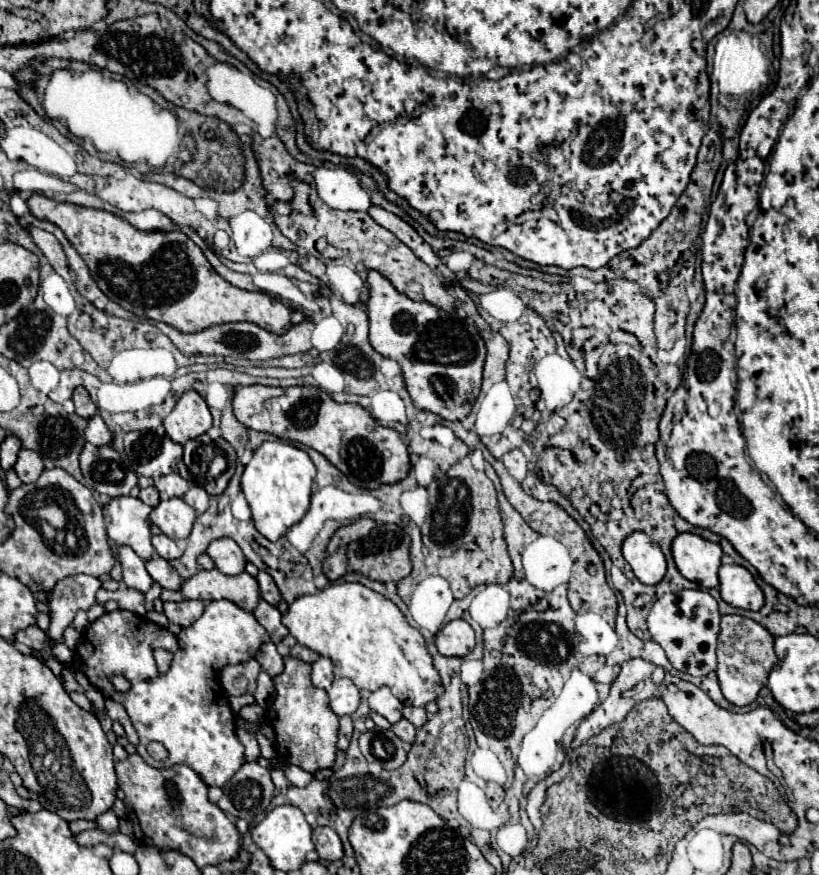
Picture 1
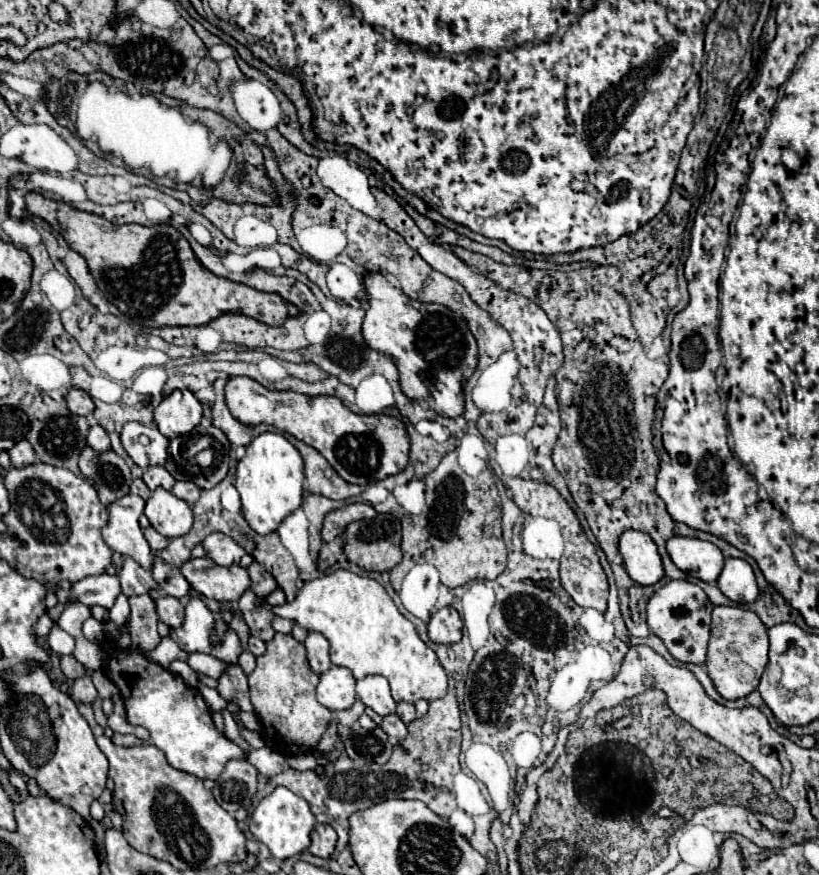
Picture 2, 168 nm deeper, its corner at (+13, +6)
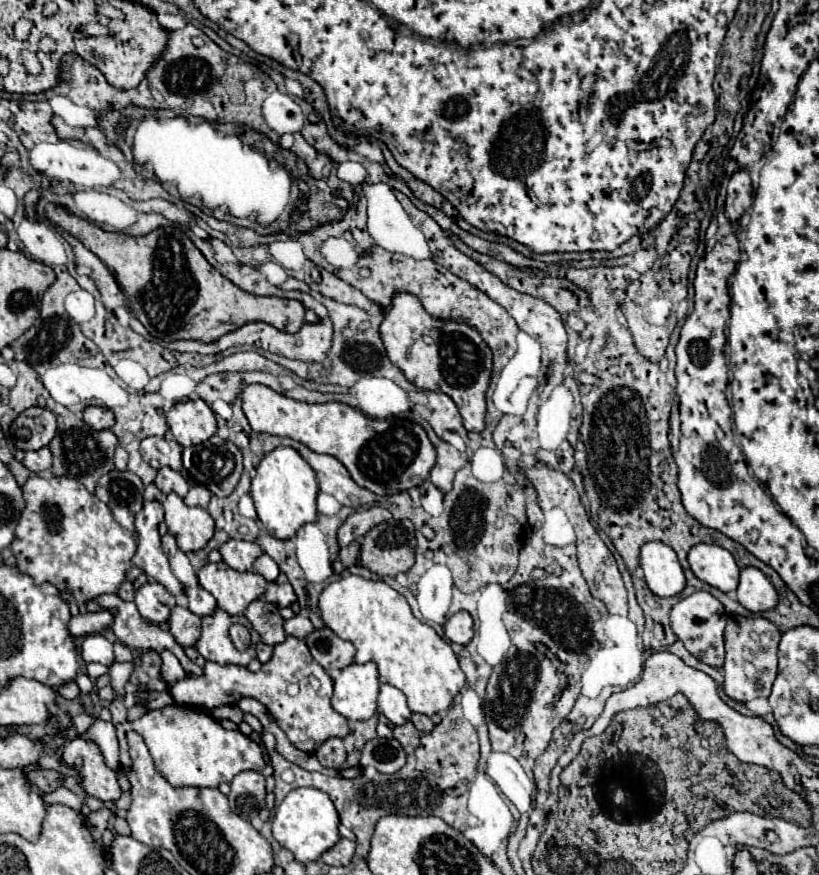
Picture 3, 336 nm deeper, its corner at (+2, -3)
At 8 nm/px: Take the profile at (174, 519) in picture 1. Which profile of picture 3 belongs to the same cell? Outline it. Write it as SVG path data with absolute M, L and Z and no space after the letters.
M168 494L164 510L168 532L176 538L182 552L198 552L212 540L214 518L204 508L190 508L178 494Z

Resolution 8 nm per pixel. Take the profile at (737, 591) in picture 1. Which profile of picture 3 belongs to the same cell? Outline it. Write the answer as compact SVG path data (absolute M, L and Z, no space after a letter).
M744 568L740 572L738 602L750 612L766 612L778 604L778 592L772 582L758 568Z

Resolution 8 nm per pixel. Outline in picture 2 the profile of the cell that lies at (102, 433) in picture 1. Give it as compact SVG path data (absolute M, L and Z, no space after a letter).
M93 423L93 425L91 425L91 429L89 429L87 445L89 445L91 449L95 449L95 451L107 451L107 449L111 449L107 433L105 433L97 423Z

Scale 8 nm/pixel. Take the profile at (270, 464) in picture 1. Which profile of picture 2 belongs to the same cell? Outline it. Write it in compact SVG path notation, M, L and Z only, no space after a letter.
M261 433L247 445L245 457L237 463L235 487L241 495L241 513L255 533L273 533L289 513L301 507L303 479L301 453L281 433Z

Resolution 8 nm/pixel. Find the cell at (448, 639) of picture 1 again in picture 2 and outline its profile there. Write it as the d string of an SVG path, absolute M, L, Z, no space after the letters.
M453 607L439 609L435 615L431 615L431 621L427 623L429 639L441 645L453 645L461 641L461 631L463 631L463 621Z

